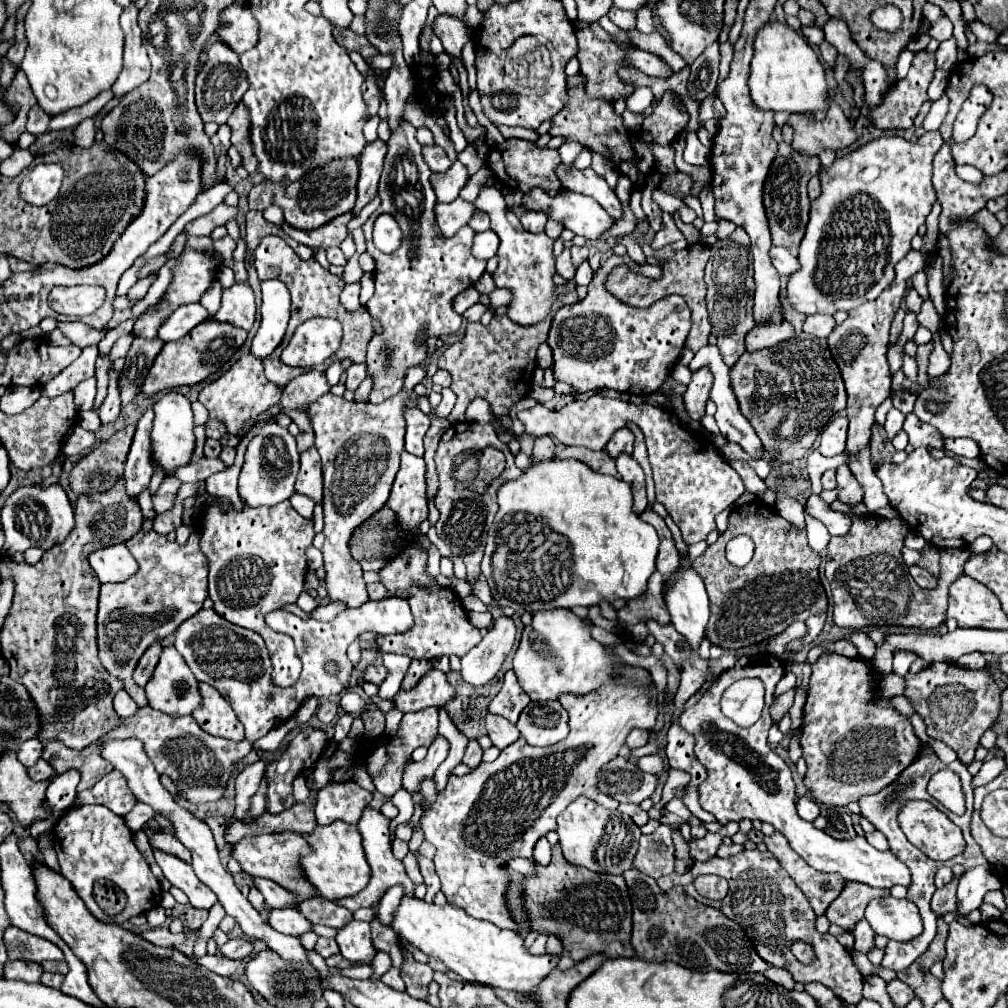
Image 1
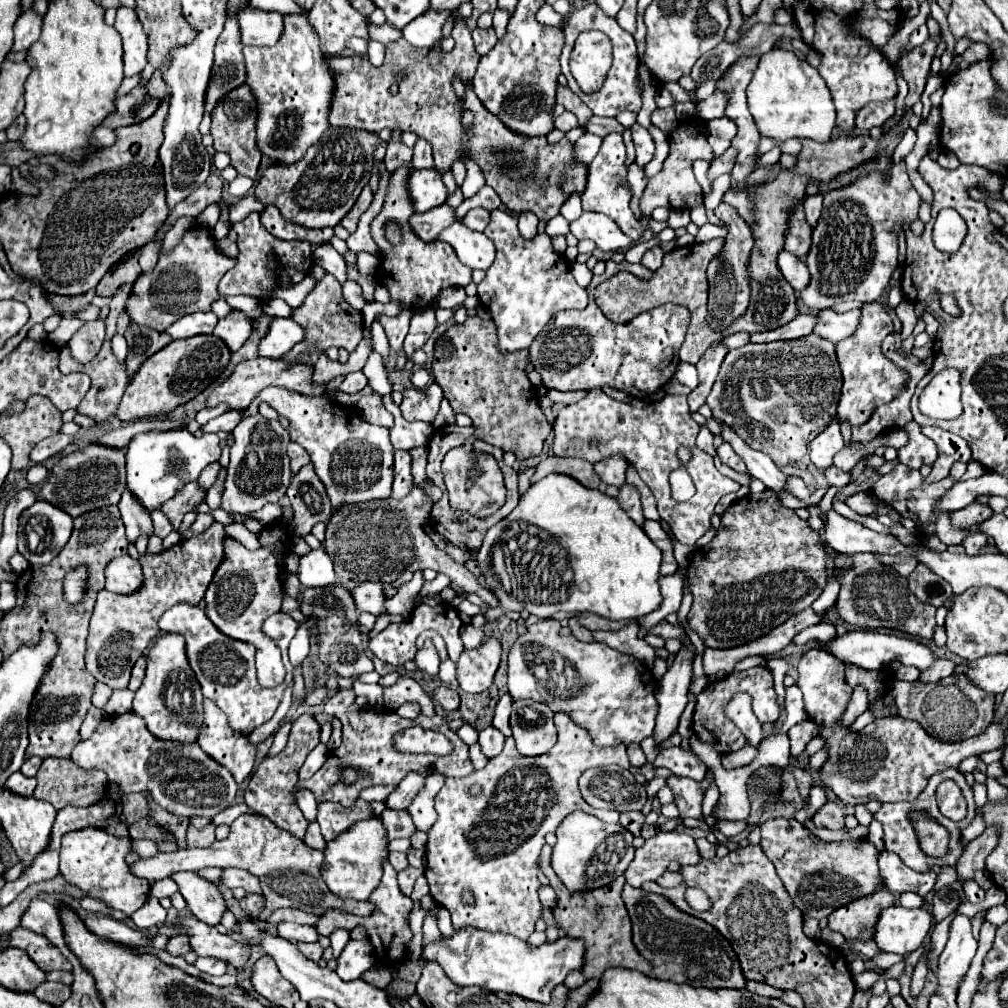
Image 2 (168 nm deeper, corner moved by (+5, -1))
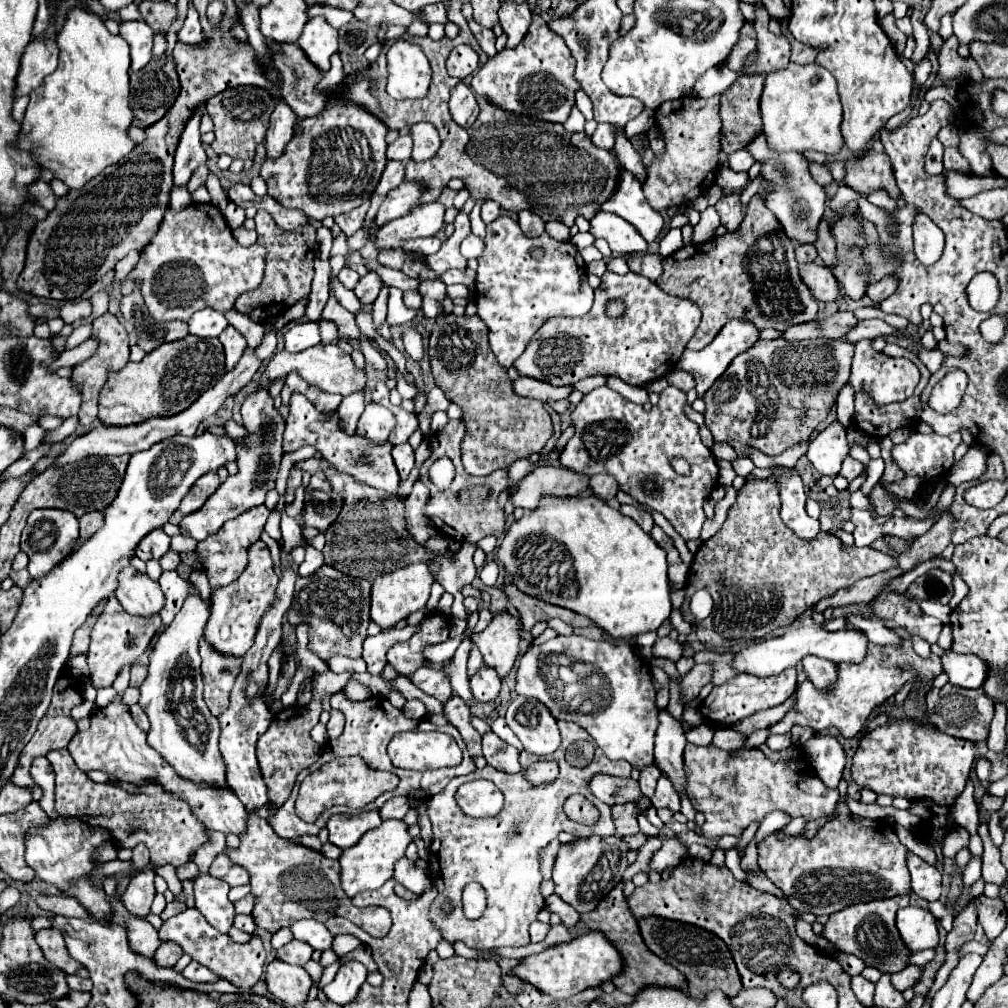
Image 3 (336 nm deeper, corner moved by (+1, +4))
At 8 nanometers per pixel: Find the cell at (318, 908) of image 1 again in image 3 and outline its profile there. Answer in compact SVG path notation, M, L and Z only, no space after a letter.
M190 907L186 911L170 917L168 921L164 921L164 925L160 927L160 939L176 941L184 949L184 953L192 955L194 961L210 967L218 977L228 979L230 983L234 983L242 989L250 989L262 975L262 967L264 967L264 959L266 959L262 939L258 935L252 935L252 939L248 943L234 943L228 935L214 929L196 907Z

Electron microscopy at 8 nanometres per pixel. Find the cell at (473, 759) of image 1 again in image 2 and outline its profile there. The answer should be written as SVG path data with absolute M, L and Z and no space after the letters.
M338 690L332 698L328 698L328 702L324 704L324 714L328 716L336 716L342 722L342 744L340 748L336 748L332 754L342 762L342 764L354 764L360 770L364 770L368 776L358 780L352 788L342 788L342 792L332 792L332 784L324 784L326 788L322 788L322 782L316 782L316 774L310 782L304 784L304 788L308 788L314 796L316 802L338 802L342 806L352 806L354 800L358 800L360 790L368 788L368 786L398 786L406 774L410 772L420 772L422 776L428 777L433 773L442 774L442 776L468 776L474 772L474 766L470 764L468 758L468 746L456 736L454 730L450 730L446 726L446 722L442 722L442 734L446 734L446 738L454 744L454 752L450 756L438 758L433 754L400 754L394 750L394 742L392 736L398 730L410 728L410 726L420 726L420 716L416 720L406 720L400 718L394 710L386 710L384 706L370 706L370 708L358 708L354 704L354 692L352 690Z

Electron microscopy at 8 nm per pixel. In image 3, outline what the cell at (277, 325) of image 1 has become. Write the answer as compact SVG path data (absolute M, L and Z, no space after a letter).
M314 321L294 323L288 329L288 333L284 335L284 349L294 351L294 353L314 347L318 343L320 343L320 333L318 333L318 323L314 323Z

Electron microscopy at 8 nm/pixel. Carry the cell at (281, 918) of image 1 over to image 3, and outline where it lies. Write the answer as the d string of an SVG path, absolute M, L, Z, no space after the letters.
M306 919L294 921L290 929L294 933L294 939L306 941L316 951L324 951L324 949L332 947L332 939L334 937L328 933L328 929L324 927L324 923L320 923L320 921L306 921Z

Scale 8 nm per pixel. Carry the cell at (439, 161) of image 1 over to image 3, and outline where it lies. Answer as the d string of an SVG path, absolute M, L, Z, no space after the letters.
M416 123L410 127L410 135L414 139L414 151L412 151L412 161L426 161L436 155L440 147L440 137L434 125L430 123Z

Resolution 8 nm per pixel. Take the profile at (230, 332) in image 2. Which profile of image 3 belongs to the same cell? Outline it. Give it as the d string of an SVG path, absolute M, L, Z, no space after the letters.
M228 325L226 331L222 331L220 341L222 341L224 351L226 351L226 369L230 371L238 363L238 359L242 357L244 349L246 349L246 339L242 337L242 333L238 333L238 329Z

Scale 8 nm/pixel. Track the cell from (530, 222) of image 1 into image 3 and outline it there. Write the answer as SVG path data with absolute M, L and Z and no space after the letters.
M530 209L520 211L518 223L520 223L520 227L522 227L526 237L538 237L544 231L544 221L536 213L532 213Z

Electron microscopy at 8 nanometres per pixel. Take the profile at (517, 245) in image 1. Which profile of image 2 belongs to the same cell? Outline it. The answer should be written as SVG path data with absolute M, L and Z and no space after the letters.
M494 210L484 234L496 246L494 264L486 270L486 278L478 284L478 300L492 314L498 330L498 352L512 354L530 348L538 332L560 310L584 310L588 292L580 288L572 276L566 256L554 252L550 236L538 234L534 240L520 236L516 218L506 210Z

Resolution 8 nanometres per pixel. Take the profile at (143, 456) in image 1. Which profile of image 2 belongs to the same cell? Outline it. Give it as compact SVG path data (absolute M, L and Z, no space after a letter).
M124 492L118 508L120 508L120 514L122 514L122 522L126 526L126 538L128 538L130 544L136 544L140 534L146 534L148 538L152 536L150 514L136 502L136 498L132 494Z

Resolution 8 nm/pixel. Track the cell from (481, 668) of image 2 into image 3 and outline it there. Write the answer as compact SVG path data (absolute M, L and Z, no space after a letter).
M482 665L478 673L470 677L470 687L476 701L492 701L500 693L500 677L494 667Z

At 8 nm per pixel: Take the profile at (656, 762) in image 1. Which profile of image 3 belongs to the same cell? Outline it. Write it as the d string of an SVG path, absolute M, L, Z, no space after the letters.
M688 743L684 749L684 771L688 787L696 785L696 791L688 791L688 797L696 811L706 815L702 835L708 839L720 839L722 835L740 837L752 821L762 821L774 809L786 811L792 817L802 815L808 821L826 817L838 801L838 789L826 789L804 757L788 763L772 763L760 749L746 749L730 757L714 745L698 747Z

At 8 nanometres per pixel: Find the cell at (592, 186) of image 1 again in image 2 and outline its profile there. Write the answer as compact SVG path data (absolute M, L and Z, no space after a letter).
M610 134L603 139L598 156L588 166L588 186L586 186L586 192L582 194L582 208L590 210L590 212L608 214L622 228L622 232L626 236L630 236L634 242L638 242L644 234L644 226L634 216L634 212L630 208L630 200L632 200L632 190L626 180L626 147L620 134Z

